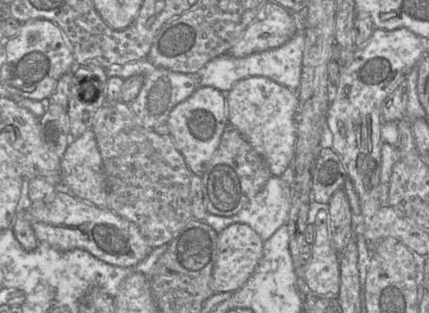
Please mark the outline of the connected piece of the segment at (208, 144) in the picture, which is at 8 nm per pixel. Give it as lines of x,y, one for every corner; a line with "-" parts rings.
210,86
200,87
171,110
166,124
191,173
201,175
215,154
228,124
226,94

